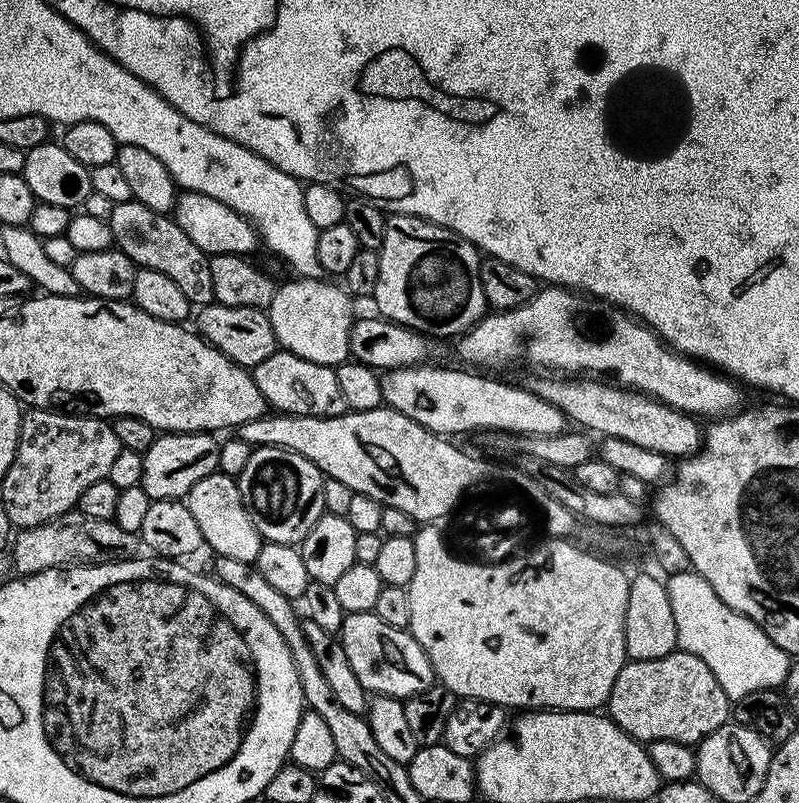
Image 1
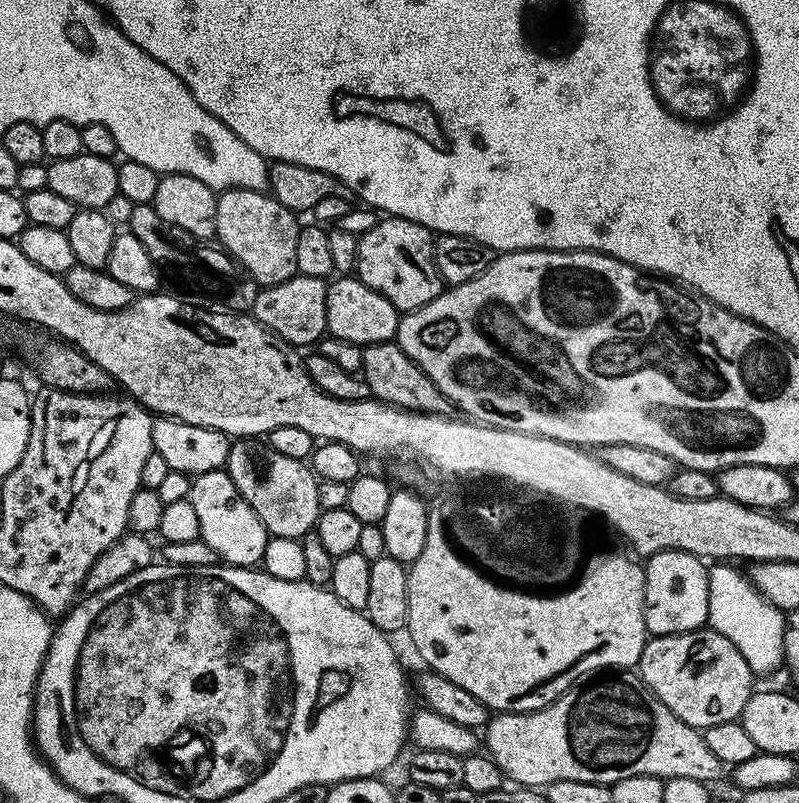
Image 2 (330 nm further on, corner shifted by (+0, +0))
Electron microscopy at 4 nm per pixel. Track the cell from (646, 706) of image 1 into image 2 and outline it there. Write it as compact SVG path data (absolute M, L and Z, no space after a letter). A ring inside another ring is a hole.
M711 626L695 628L692 632L670 634L669 636L652 636L645 643L640 662L638 675L644 684L655 696L668 707L675 716L682 718L691 728L701 730L710 726L718 726L718 722L739 720L740 712L754 691L754 674L750 666L746 666L746 658L738 654L738 646L730 642L722 634L718 634Z

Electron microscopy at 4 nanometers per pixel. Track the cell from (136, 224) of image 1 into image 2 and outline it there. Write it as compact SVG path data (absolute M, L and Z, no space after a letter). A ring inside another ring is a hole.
M134 204L134 214L130 214L126 228L134 234L134 238L138 238L138 242L142 242L142 246L146 246L146 254L150 254L156 264L167 295L193 304L195 308L207 308L209 312L251 313L258 285L227 252L216 246L194 246L183 232L162 222L151 204Z

